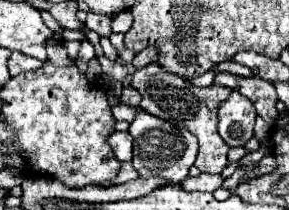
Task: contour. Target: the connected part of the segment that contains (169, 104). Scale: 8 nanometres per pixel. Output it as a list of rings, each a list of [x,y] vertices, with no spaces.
[[[150,63],[150,65],[134,71],[132,79],[130,79],[130,87],[134,87],[142,95],[140,107],[144,111],[148,111],[150,115],[162,117],[164,121],[170,121],[172,125],[186,127],[186,129],[190,129],[190,133],[194,133],[198,137],[200,155],[196,157],[194,165],[202,173],[220,173],[226,167],[226,163],[228,163],[226,155],[228,155],[230,147],[224,143],[224,139],[216,131],[216,127],[218,127],[216,113],[218,113],[218,105],[232,93],[232,89],[220,87],[220,85],[196,87],[188,79],[164,73],[158,63]]]

